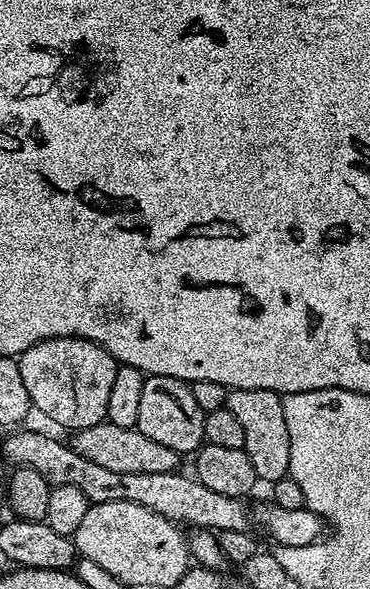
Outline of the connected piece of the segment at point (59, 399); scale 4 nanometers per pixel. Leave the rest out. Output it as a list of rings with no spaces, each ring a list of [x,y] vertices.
[[[74,335],[45,339],[17,356],[17,360],[33,410],[52,417],[59,428],[70,427],[75,432],[106,419],[108,393],[119,364],[99,343],[77,339]]]

